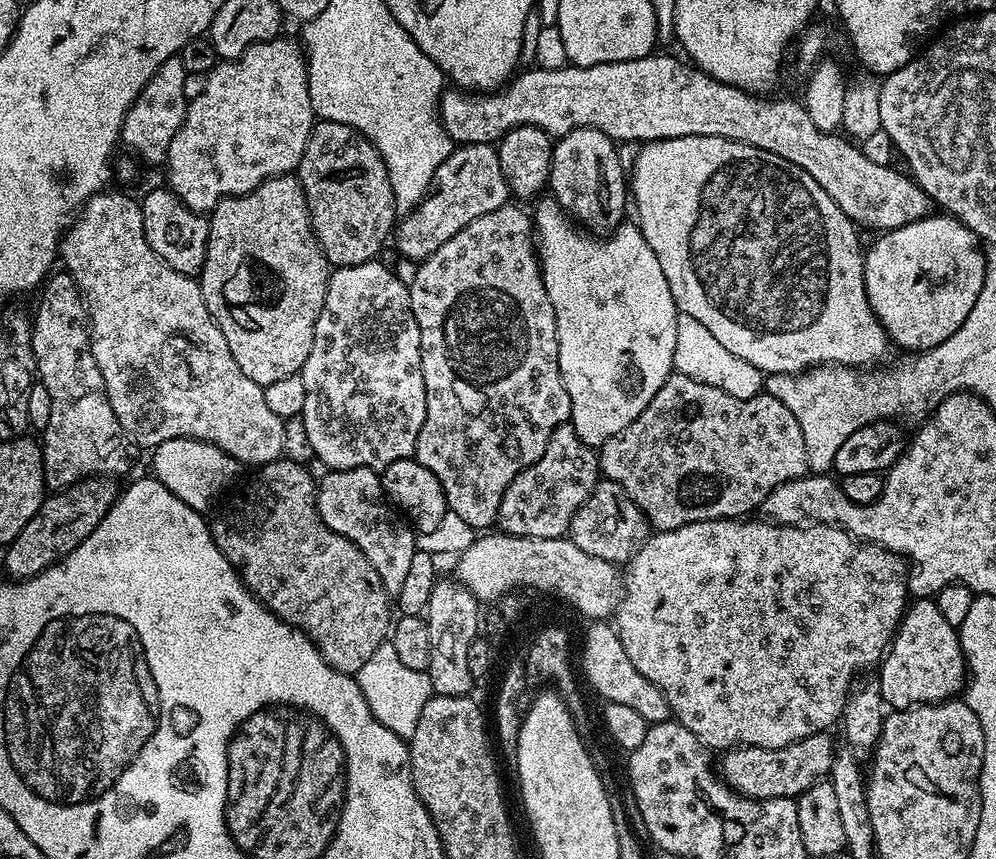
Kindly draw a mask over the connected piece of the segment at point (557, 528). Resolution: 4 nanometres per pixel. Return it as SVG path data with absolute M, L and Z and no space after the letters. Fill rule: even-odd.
M572 423L553 428L546 450L542 450L533 464L520 471L505 491L499 508L499 531L530 538L567 537L578 506L590 498L601 476L597 449L578 438Z

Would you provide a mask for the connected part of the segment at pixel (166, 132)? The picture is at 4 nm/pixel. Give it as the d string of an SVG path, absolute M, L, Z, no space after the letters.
M171 56L169 60L162 62L162 66L158 66L150 82L146 82L146 86L124 116L120 139L130 151L137 152L132 154L141 161L144 159L148 164L160 165L167 161L170 142L174 142L174 134L178 134L190 103L185 95L187 77L188 72L183 68L181 57Z

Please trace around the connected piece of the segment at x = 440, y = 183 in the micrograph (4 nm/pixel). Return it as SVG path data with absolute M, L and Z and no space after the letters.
M461 144L453 147L450 158L438 166L438 174L434 174L432 185L420 205L395 225L396 248L411 262L424 260L434 254L442 242L450 242L462 226L470 226L474 218L482 218L482 214L498 210L509 200L508 183L493 145Z

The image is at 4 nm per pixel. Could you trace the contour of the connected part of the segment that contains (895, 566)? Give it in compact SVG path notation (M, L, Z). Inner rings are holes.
M721 518L690 522L686 526L678 526L678 530L653 531L627 561L622 576L622 595L614 613L614 627L620 633L626 658L634 662L642 678L650 678L650 682L662 690L674 719L712 750L737 746L781 748L802 738L810 738L810 734L828 732L831 724L843 717L848 693L858 680L856 675L867 668L875 669L884 659L910 600L905 561L887 548L858 540L835 524L812 522L807 525L809 528L800 528L804 526L778 524L764 518L752 519L756 518Z

